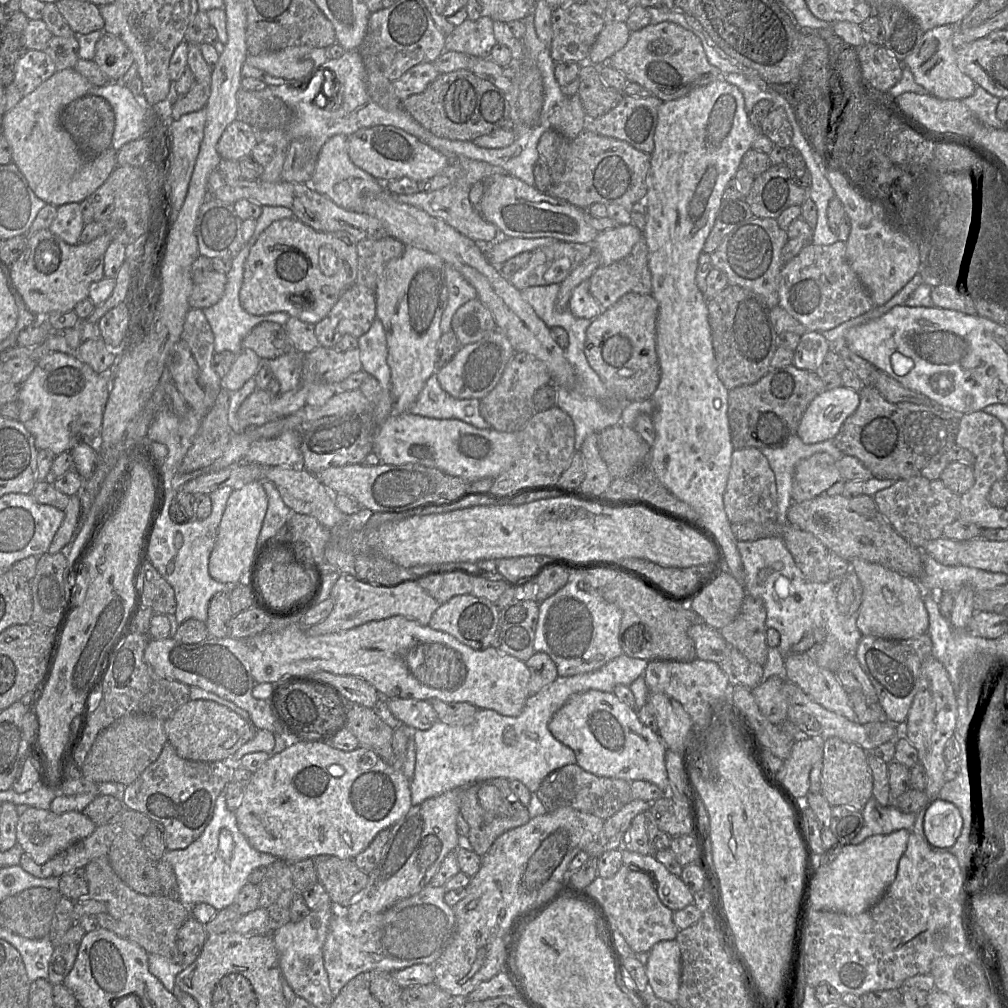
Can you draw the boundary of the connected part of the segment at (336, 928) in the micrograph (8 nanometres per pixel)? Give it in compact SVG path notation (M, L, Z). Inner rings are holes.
M425 886L421 891L400 900L383 912L363 917L351 922L345 915L345 909L333 907L333 916L323 945L324 967L328 974L329 987L335 998L341 989L355 976L371 970L394 972L415 964L430 964L441 956L455 933L456 919L453 908L444 901L446 890L443 886Z

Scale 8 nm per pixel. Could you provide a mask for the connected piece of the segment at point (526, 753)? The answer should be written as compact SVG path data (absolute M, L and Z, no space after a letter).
M625 654L609 661L593 672L574 676L558 676L535 695L530 695L519 716L502 716L490 709L478 709L468 725L452 726L437 721L428 730L412 730L415 744L415 769L409 781L411 804L439 796L457 787L493 778L518 780L531 792L526 806L529 817L546 814L546 810L534 793L546 776L569 764L576 764L572 749L556 740L548 729L553 715L575 694L598 690L612 693L617 685L627 687L641 676L647 660L634 659Z

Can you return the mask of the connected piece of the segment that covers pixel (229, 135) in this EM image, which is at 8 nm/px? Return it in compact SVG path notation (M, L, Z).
M235 120L222 133L216 150L221 159L239 162L251 156L257 143L254 128L243 121Z

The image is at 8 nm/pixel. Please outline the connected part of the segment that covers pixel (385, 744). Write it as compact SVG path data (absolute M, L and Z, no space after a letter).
M348 704L346 727L356 737L360 747L372 750L385 763L396 765L392 749L393 729L383 722L371 708Z

